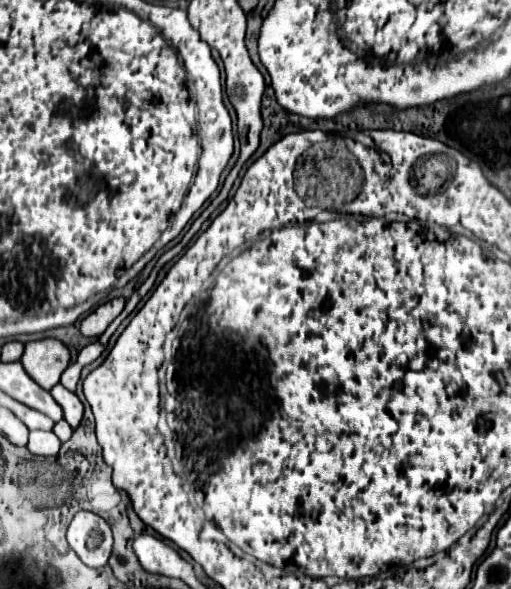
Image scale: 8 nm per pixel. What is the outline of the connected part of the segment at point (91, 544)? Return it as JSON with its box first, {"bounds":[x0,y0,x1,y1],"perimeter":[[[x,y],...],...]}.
{"bounds":[68,511,112,567],"perimeter":[[[78,511],[68,527],[68,543],[88,567],[104,567],[112,553],[112,531],[100,515]]]}

